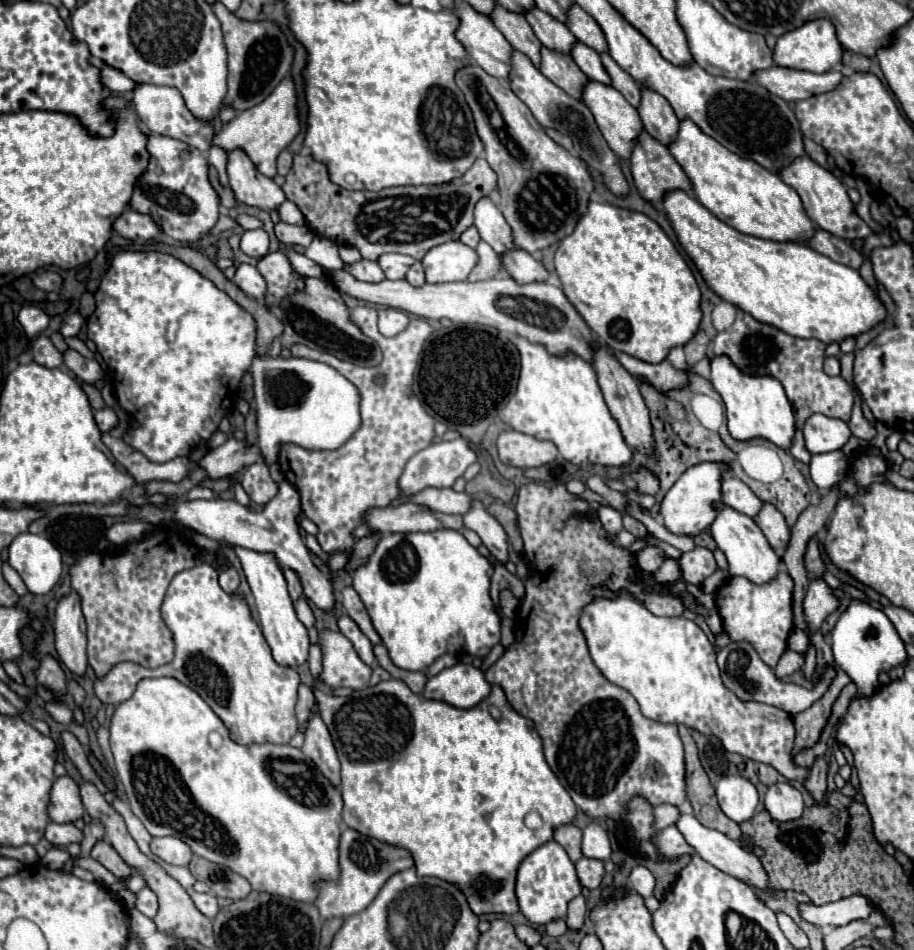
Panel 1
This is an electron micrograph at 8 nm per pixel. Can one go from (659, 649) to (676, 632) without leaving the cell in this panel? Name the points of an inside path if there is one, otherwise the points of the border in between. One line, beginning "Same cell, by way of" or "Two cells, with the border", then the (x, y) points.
Same cell, by way of (665, 636)

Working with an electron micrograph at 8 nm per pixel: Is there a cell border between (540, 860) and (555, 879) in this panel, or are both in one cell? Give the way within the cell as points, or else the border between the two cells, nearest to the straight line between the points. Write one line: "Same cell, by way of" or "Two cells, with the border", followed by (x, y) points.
Same cell, by way of (549, 866), (551, 877)

